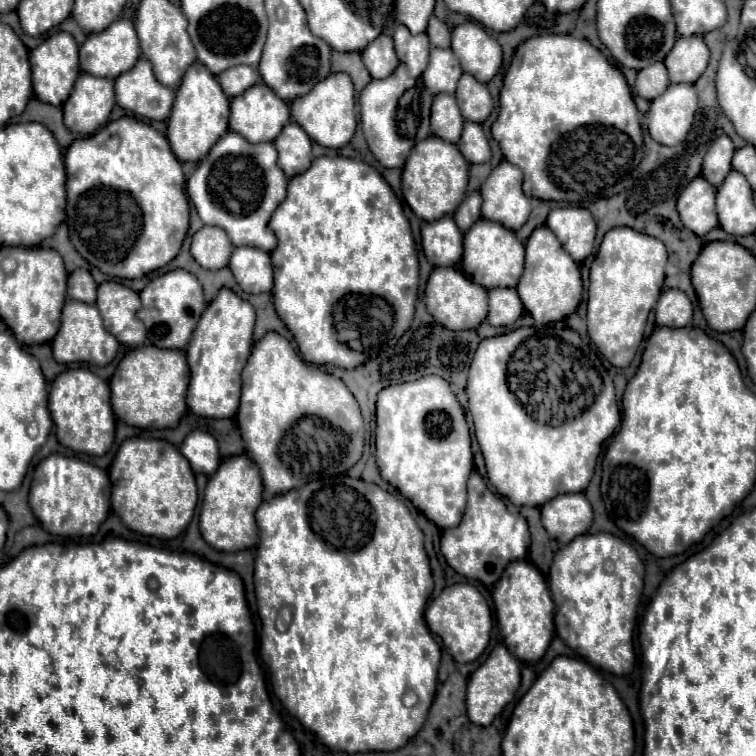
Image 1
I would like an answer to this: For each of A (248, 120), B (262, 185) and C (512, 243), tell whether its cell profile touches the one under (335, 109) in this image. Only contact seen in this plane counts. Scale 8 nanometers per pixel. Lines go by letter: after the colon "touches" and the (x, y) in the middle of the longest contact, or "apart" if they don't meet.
A: touches (289, 111)
B: apart
C: apart

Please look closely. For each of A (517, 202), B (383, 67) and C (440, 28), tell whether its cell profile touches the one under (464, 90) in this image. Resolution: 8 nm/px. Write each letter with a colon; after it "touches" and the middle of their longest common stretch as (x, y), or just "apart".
A: apart
B: apart
C: apart

